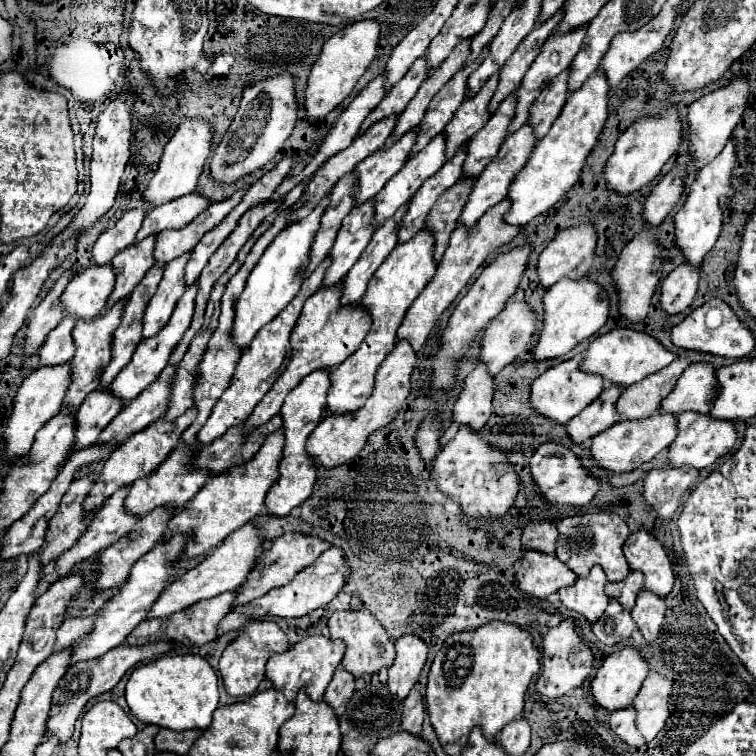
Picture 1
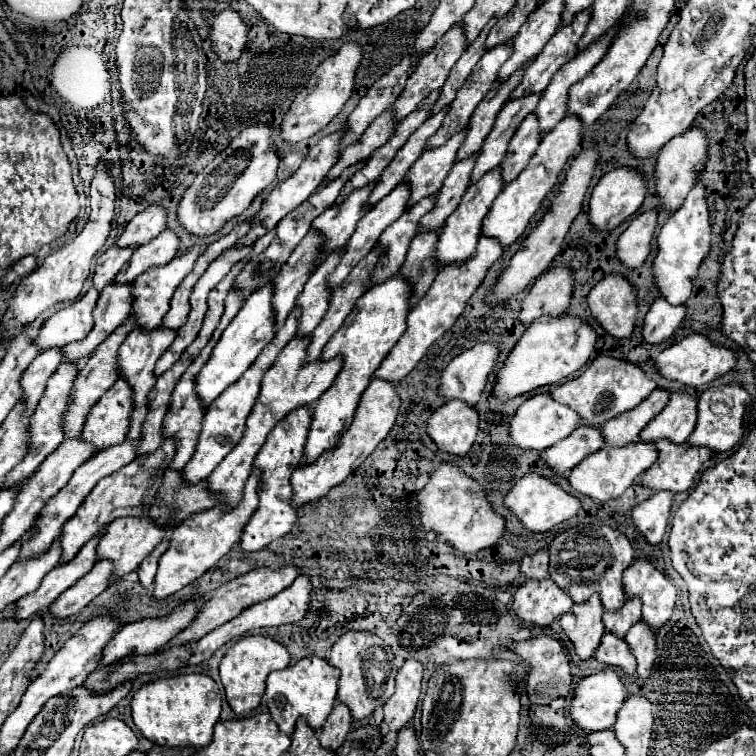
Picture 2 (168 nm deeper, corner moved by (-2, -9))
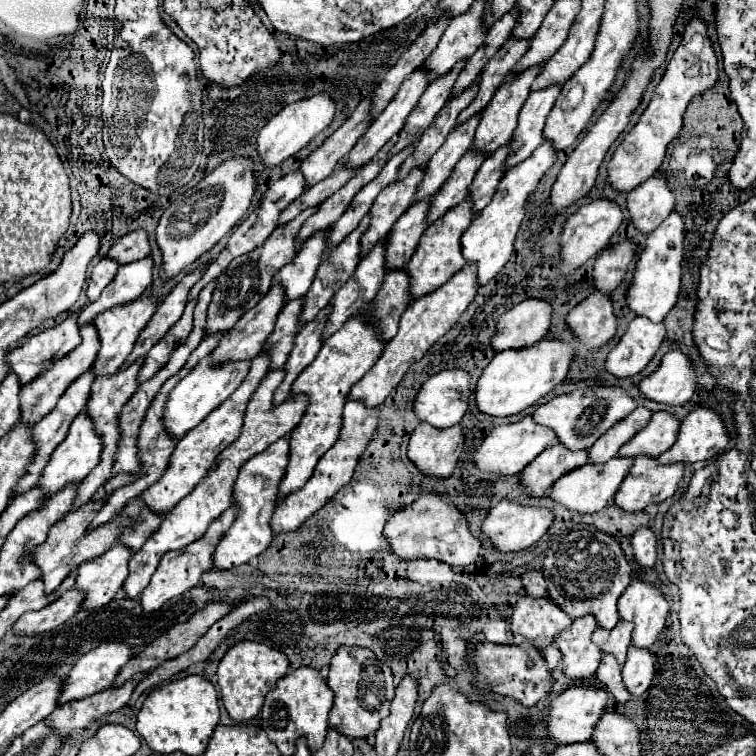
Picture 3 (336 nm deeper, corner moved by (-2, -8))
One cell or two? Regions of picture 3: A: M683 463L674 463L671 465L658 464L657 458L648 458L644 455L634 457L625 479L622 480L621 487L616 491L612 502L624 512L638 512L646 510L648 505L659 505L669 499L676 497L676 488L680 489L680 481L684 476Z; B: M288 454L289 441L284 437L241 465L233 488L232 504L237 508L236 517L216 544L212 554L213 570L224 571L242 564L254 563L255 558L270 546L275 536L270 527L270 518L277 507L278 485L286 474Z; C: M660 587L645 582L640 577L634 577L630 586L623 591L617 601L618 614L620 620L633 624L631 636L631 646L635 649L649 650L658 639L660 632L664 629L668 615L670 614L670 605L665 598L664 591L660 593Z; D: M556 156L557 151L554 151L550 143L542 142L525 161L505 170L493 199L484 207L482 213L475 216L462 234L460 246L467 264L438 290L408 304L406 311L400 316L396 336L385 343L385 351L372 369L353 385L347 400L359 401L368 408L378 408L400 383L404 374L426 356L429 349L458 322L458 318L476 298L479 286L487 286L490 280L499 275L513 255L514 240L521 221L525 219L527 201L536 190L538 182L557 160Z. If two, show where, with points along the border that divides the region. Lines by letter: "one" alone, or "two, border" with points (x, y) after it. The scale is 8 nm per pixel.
A: one
B: one
C: one
D: two, border (467, 263), (470, 262), (475, 267), (476, 279), (479, 285)

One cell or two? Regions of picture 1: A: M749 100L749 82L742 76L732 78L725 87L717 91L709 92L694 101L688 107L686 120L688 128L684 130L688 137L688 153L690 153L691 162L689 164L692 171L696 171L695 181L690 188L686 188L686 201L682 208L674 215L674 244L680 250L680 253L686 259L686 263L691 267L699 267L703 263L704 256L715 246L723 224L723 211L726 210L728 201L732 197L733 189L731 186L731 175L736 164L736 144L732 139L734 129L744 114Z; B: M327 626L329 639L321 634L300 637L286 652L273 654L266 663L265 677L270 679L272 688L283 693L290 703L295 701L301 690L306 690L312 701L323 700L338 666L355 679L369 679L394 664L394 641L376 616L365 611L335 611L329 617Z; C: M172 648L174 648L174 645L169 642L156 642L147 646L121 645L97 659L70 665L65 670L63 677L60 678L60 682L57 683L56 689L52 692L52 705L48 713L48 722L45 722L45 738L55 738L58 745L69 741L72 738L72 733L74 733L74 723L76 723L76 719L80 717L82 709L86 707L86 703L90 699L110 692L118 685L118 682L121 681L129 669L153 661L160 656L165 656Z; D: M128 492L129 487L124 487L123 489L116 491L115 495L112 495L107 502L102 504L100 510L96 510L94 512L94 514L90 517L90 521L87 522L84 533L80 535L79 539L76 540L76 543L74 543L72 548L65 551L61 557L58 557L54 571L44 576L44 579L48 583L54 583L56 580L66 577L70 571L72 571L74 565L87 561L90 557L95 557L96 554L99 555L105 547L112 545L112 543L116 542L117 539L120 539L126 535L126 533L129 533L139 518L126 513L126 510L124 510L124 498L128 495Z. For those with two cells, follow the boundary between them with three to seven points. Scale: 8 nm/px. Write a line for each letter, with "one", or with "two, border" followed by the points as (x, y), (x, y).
A: two, border (731, 138), (721, 151), (697, 172)
B: two, border (329, 638), (333, 640), (340, 639), (344, 643), (345, 650), (339, 662), (340, 665)
C: one
D: one

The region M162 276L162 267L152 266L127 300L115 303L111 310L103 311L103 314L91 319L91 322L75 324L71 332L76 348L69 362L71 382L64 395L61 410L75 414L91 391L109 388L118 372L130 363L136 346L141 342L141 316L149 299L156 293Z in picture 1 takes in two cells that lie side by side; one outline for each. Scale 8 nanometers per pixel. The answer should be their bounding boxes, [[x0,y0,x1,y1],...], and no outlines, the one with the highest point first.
[[97,266,162,390],[61,301,124,414]]

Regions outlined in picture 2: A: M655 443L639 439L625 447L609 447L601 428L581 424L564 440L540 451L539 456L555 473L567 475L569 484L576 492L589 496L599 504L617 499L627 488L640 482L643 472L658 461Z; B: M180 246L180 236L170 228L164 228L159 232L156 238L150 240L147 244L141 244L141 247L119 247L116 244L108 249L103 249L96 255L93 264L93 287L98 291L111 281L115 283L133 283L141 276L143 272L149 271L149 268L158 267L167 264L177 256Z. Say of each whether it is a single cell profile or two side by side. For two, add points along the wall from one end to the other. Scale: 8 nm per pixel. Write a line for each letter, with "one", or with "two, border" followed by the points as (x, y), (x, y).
A: two, border (607, 446), (604, 445), (588, 454), (565, 474)
B: two, border (135, 247), (115, 275), (115, 280)

